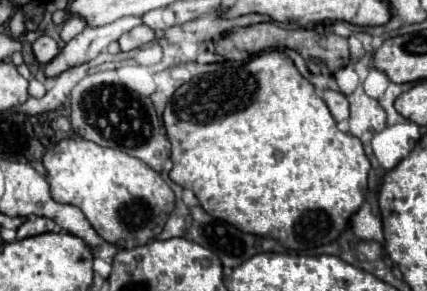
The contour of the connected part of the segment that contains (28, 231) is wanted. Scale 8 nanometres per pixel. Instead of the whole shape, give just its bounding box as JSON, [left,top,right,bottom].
[18,216,54,240]

